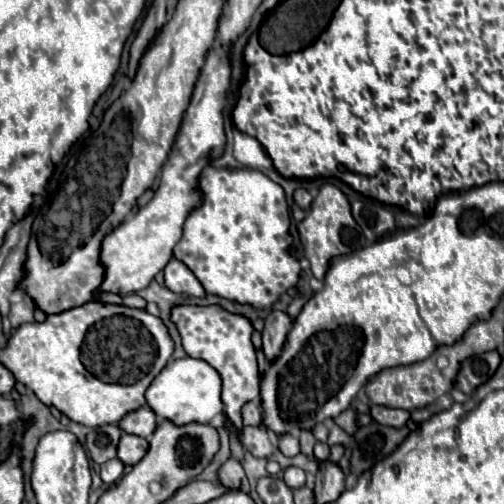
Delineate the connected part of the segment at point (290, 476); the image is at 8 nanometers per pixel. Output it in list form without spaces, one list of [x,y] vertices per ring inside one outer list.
[[[291,466],[291,468],[285,470],[283,480],[285,480],[285,484],[287,484],[289,488],[293,488],[293,490],[295,490],[295,488],[301,488],[301,486],[305,484],[305,472],[303,472],[301,468]]]

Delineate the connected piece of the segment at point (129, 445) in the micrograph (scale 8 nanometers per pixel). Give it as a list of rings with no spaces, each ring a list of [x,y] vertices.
[[[123,434],[119,440],[119,446],[117,446],[117,458],[123,464],[133,466],[145,456],[147,448],[149,448],[149,442],[145,438],[139,438],[133,434]]]

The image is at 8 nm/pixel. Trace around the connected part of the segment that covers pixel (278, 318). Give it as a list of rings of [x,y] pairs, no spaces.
[[[271,310],[265,318],[263,328],[263,352],[267,354],[267,360],[275,360],[281,354],[281,348],[285,344],[285,336],[291,328],[291,316],[281,310]]]

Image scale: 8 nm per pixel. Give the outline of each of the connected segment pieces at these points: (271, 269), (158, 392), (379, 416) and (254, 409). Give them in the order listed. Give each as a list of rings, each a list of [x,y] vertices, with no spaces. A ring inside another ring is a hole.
[[[207,166],[201,174],[201,192],[205,196],[201,208],[193,210],[187,220],[185,220],[185,226],[183,226],[183,238],[177,242],[177,246],[173,248],[173,256],[177,260],[181,260],[195,276],[197,280],[203,284],[203,288],[209,292],[209,294],[217,294],[217,296],[223,296],[223,298],[229,298],[229,300],[237,300],[241,304],[251,304],[255,308],[269,308],[277,298],[279,294],[287,292],[289,288],[293,288],[299,280],[299,262],[287,254],[287,248],[291,246],[291,234],[289,234],[289,210],[287,210],[287,202],[285,202],[285,194],[283,194],[283,188],[279,184],[275,184],[273,180],[269,180],[263,172],[259,170],[253,170],[253,168],[213,168],[213,166]]]
[[[181,358],[167,362],[159,376],[151,382],[145,392],[147,406],[161,418],[173,422],[175,426],[185,426],[191,422],[209,424],[217,414],[223,412],[221,404],[221,378],[215,368],[195,358]]]
[[[371,406],[371,418],[383,426],[397,426],[397,420],[401,420],[401,426],[403,422],[409,418],[407,412],[403,410],[395,410],[395,408],[381,408],[381,406]],[[399,412],[399,414],[397,414]]]
[[[245,402],[241,408],[241,418],[245,426],[259,426],[261,424],[261,410],[255,402]]]

